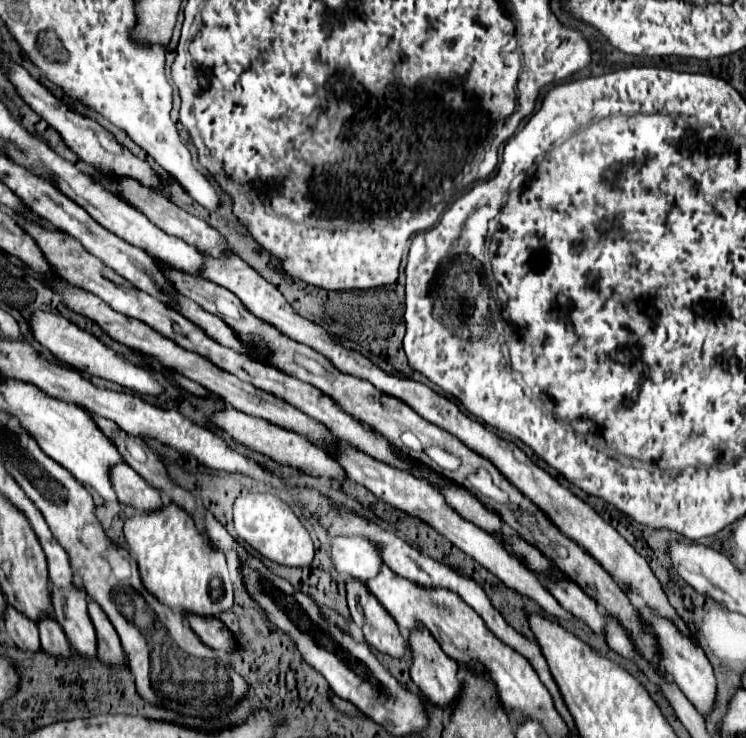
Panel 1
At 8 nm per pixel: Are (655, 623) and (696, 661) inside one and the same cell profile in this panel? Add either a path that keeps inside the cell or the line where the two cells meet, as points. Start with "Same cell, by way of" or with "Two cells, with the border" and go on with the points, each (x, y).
Same cell, by way of (678, 641)

